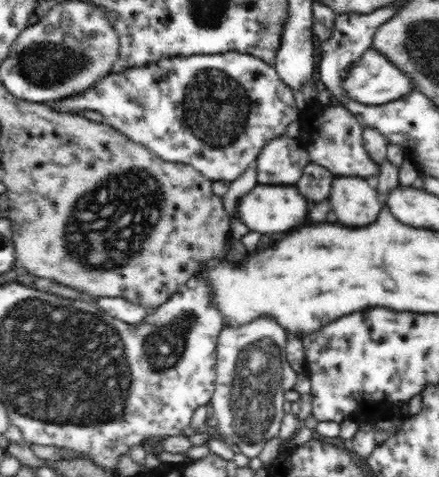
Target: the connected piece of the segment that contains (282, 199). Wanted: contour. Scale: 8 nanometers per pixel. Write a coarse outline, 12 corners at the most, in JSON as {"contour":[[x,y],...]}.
{"contour":[[257,183],[234,217],[277,236],[305,226],[295,186]]}

